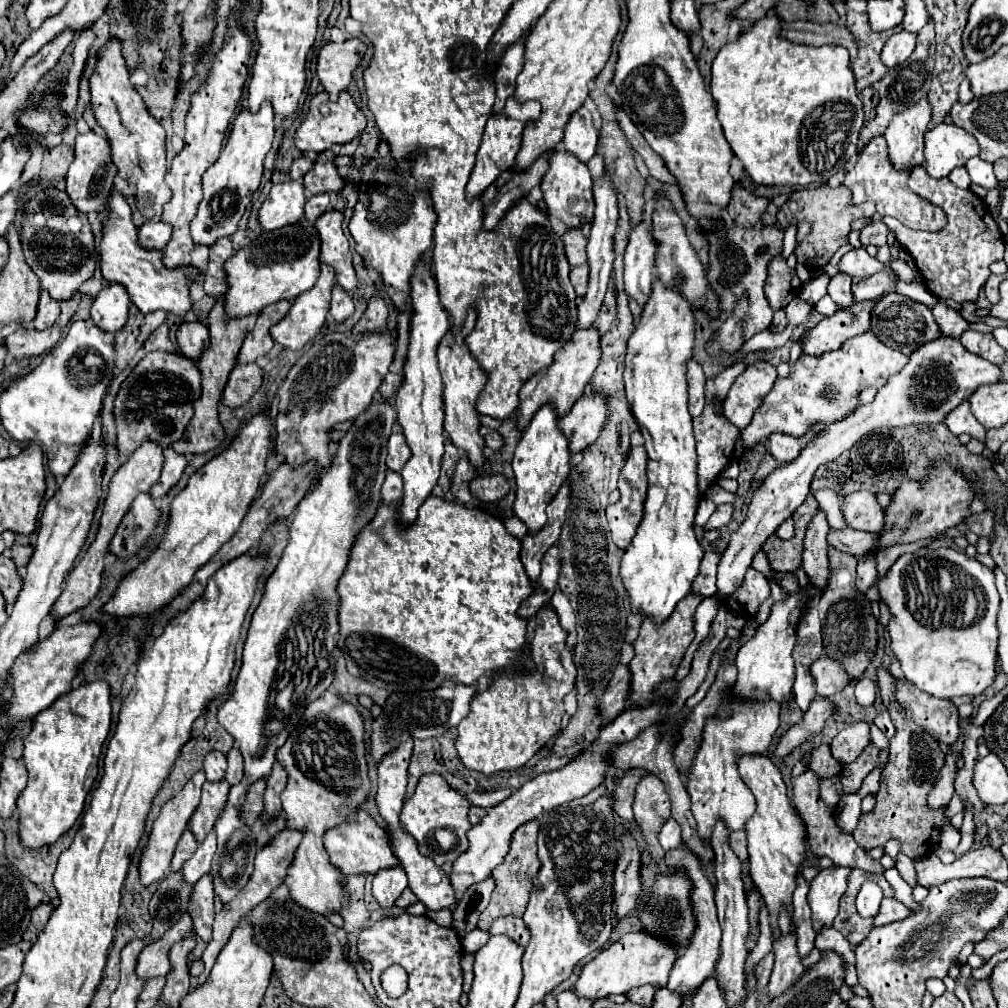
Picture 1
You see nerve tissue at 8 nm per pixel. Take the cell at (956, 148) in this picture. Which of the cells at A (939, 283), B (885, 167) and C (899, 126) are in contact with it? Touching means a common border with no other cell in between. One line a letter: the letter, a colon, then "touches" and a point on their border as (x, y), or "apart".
A: touches (931, 175)
B: apart
C: touches (923, 146)

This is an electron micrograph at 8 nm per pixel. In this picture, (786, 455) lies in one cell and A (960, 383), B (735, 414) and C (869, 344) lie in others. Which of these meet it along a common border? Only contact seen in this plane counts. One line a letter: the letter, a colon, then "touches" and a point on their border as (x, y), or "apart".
A: touches (794, 458)
B: apart
C: touches (785, 434)

